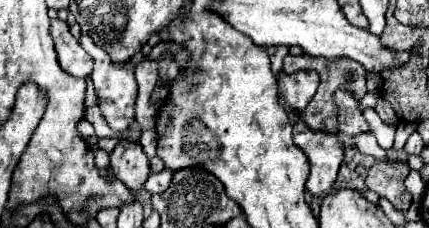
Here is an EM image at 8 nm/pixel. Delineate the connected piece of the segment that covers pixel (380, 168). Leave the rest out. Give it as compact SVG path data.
M376 162L366 176L366 188L374 190L378 196L392 202L396 210L406 212L410 208L412 196L404 186L404 178L410 168L402 162Z

